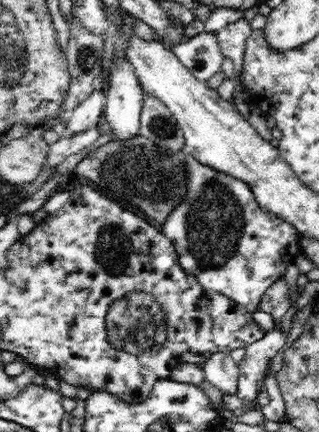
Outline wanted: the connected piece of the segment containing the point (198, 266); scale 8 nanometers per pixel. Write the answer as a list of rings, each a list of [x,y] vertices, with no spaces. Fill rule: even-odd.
[[[193,152],[182,153],[187,177],[186,197],[170,211],[160,228],[166,237],[173,240],[180,254],[181,268],[194,274],[206,291],[229,297],[246,311],[254,313],[260,310],[266,291],[284,277],[286,267],[295,263],[296,257],[302,253],[302,235],[297,232],[296,226],[290,225],[284,218],[265,211],[248,182],[198,161]]]

